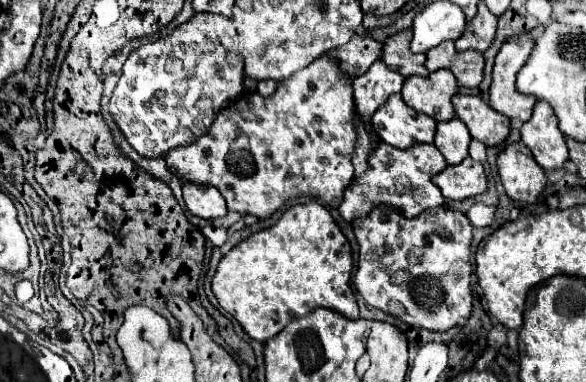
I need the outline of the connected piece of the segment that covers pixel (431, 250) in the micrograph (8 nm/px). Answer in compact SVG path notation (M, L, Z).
M379 205L371 215L355 219L353 231L361 245L355 287L369 305L411 327L439 333L467 323L473 297L469 287L473 227L461 211L441 205L409 219Z

